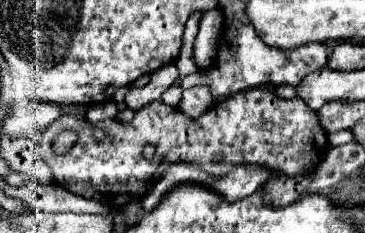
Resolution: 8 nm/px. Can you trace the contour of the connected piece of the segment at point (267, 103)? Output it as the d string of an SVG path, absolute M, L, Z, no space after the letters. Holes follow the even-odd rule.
M257 88L257 90L247 90L241 94L229 96L227 100L205 110L205 114L201 114L201 118L185 118L185 114L181 114L181 110L167 106L165 102L151 102L151 104L143 106L141 110L135 112L135 118L127 124L119 122L119 120L103 120L97 124L91 124L87 120L67 114L65 118L59 118L57 122L53 122L53 126L49 126L49 130L45 130L45 134L39 140L39 152L41 152L43 162L51 168L55 184L67 188L69 192L73 192L77 196L93 198L93 200L99 200L101 204L113 208L113 206L125 206L129 202L141 200L145 196L145 192L149 192L149 188L157 180L161 180L161 176L165 174L163 170L175 162L187 162L187 164L197 162L207 174L217 176L217 178L225 176L229 172L229 166L233 166L233 164L265 166L265 168L285 174L289 178L307 174L307 172L315 170L317 164L323 160L323 156L327 152L327 134L319 124L317 112L309 110L309 106L305 106L305 102L301 102L301 98L285 100L285 98L271 94L265 88ZM67 128L77 130L79 140L67 156L55 156L53 148L51 148L51 140L61 130L67 130ZM95 130L107 132L107 138L97 140L93 136ZM147 144L155 146L155 154L151 160L147 160L143 156L143 148ZM217 152L223 154L223 162L219 162L221 166L217 162L213 162L213 154L217 154Z

